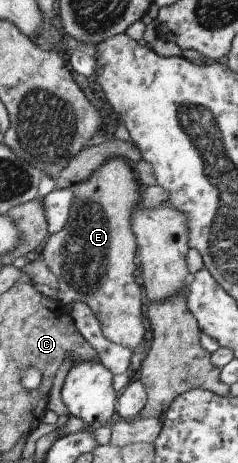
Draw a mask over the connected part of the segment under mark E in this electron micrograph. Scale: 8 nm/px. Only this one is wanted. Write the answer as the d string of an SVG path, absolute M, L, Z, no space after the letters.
M111 156L97 170L93 170L93 174L72 186L75 198L67 210L67 222L59 232L48 234L38 249L38 255L57 280L57 299L64 305L72 302L85 304L99 323L101 334L109 342L131 349L140 344L145 329L141 316L141 290L133 276L137 258L135 236L131 232L131 210L141 202L140 184L127 161L127 158L121 156Z

